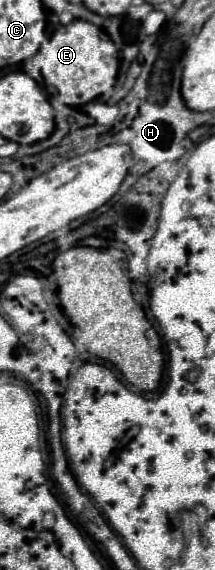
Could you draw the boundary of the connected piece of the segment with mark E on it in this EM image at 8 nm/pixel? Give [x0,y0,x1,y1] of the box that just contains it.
[32,20,118,106]

